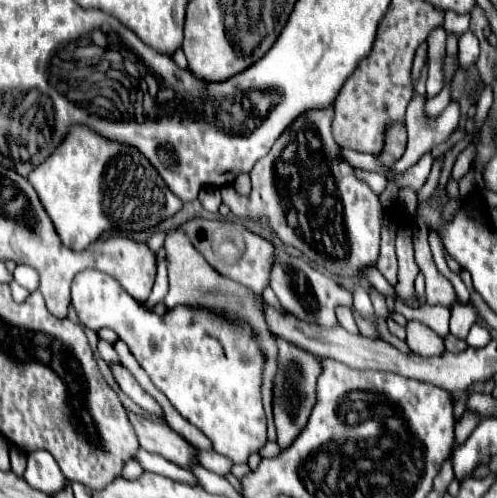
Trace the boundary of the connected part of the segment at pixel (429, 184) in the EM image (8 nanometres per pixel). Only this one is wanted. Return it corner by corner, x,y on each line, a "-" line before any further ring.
443,155
440,159
434,161
430,175
426,183
424,184
422,189
417,193
417,205
420,205
424,201
426,201
434,192
435,188
437,187
444,158
445,155

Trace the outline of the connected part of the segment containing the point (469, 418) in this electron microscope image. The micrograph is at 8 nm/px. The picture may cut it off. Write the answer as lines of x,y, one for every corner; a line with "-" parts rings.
466,411
466,413
462,415
462,419
456,423
456,443
452,445
452,451
458,449
458,447
468,439
470,431
474,431
474,427
478,425
478,421
480,421
480,415
476,415
476,413
472,413
472,411

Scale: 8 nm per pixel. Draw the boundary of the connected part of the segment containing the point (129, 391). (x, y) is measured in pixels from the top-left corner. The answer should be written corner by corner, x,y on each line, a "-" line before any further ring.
114,365
112,373
120,385
120,389
134,401
138,403
144,411
148,411
150,415
158,415
160,411
156,411
156,403
152,403
152,399
148,399
148,395
144,395
144,391
140,391
140,385
136,383
136,379
132,379
132,375
128,375
128,371
124,371
122,365

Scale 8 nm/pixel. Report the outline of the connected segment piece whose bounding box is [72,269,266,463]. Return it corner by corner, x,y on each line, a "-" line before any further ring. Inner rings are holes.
92,269
80,271
74,277
72,307
86,327
94,331
108,327
128,345
152,383
168,397
168,401
186,421
198,427
212,441
216,453
228,457
232,463
246,463
248,455
256,453
266,443
266,417
260,399
260,373
264,359
256,347
250,327
220,319
210,311
196,311
190,307
176,307
160,317
136,303
114,277

